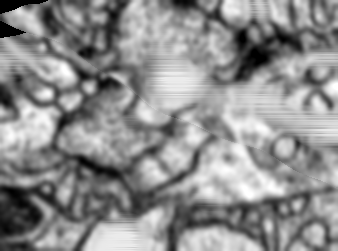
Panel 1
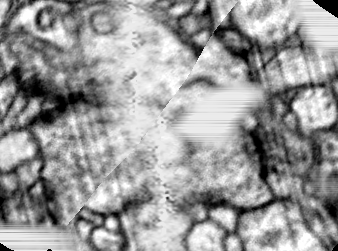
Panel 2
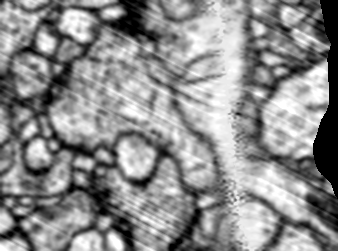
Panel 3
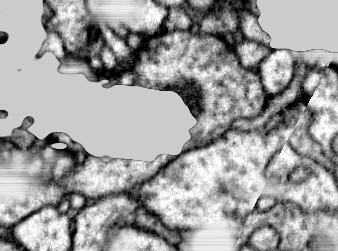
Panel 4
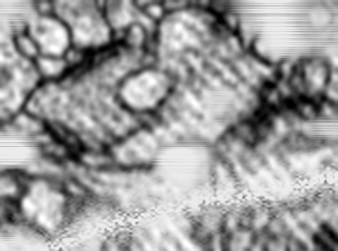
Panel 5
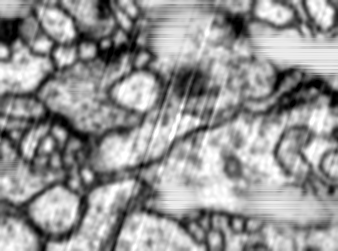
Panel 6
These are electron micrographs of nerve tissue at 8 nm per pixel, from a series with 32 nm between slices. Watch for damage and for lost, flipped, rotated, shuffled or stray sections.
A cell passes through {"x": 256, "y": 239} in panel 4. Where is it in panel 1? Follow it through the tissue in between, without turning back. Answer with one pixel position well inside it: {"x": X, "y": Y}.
{"x": 315, "y": 234}

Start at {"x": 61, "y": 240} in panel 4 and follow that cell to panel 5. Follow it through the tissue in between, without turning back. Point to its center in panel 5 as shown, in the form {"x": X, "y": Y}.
{"x": 43, "y": 206}

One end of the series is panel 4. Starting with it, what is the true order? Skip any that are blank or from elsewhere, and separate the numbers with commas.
4, 6, 1, 3, 2, 5

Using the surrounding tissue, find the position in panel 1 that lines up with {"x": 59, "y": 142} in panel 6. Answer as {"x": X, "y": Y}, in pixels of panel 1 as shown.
{"x": 90, "y": 182}

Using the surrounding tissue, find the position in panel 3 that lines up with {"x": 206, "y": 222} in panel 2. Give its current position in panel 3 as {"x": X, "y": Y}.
{"x": 102, "y": 234}

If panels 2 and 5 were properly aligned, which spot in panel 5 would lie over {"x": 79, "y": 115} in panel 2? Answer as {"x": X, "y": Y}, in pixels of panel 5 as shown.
{"x": 243, "y": 106}

